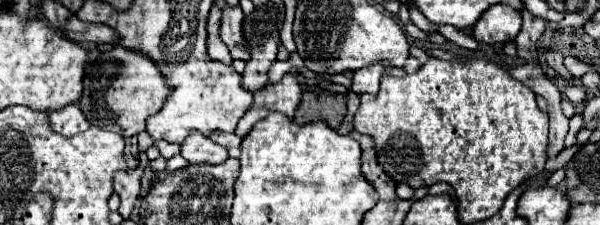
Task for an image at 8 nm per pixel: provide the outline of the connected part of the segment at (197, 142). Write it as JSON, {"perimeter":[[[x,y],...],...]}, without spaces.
{"perimeter":[[[192,133],[184,143],[182,143],[182,157],[188,163],[208,163],[208,165],[218,165],[228,159],[228,151],[220,145],[216,145],[212,139]]]}

